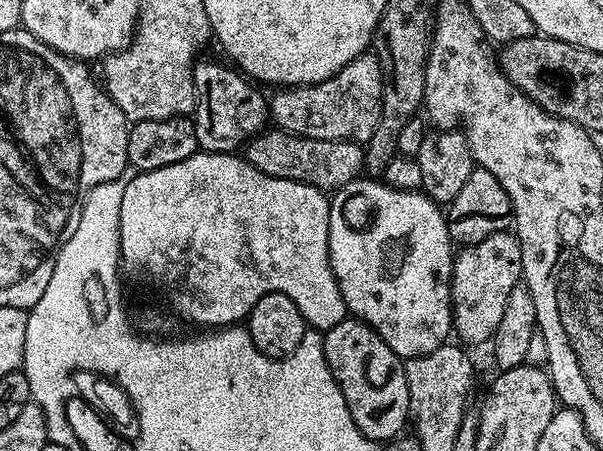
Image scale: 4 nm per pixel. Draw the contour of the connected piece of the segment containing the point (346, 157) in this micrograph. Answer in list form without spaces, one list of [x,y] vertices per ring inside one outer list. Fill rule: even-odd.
[[[278,128],[264,129],[245,146],[246,160],[253,164],[253,168],[274,178],[307,182],[310,186],[318,186],[324,192],[334,192],[364,173],[363,152],[364,147],[358,142],[313,140]]]

